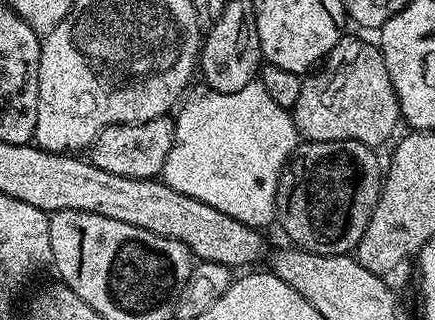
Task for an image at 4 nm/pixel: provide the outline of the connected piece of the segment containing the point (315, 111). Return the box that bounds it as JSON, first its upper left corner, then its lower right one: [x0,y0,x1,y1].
[292,35,402,149]

